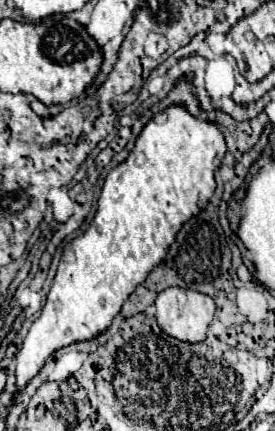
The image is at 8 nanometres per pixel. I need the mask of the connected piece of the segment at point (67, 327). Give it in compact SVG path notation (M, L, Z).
M173 104L163 112L157 112L137 136L135 148L129 156L115 166L103 184L97 214L89 228L71 240L63 248L63 256L53 278L47 302L39 318L31 324L29 334L17 354L17 388L23 388L45 364L49 354L61 346L73 342L91 340L93 336L107 330L111 320L119 314L127 296L147 278L147 274L165 258L167 248L173 244L175 234L193 214L201 212L215 192L215 170L223 162L227 144L215 122L195 118L183 104Z

